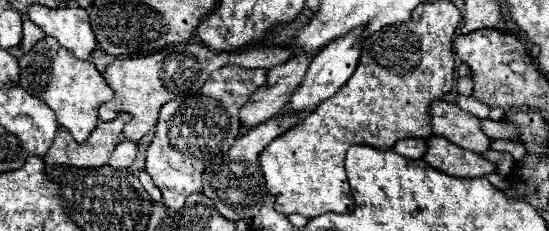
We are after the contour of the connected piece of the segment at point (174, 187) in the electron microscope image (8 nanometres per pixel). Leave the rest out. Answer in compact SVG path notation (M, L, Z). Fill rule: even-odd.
M223 66L207 78L201 90L185 100L167 102L161 108L159 122L155 126L155 138L147 148L145 170L163 192L163 204L173 210L181 210L185 198L193 192L201 192L201 178L205 162L201 158L215 158L231 148L241 134L241 106L251 94L267 80L265 70L249 70L241 66Z

